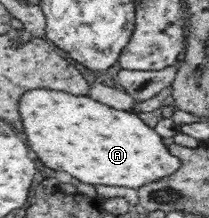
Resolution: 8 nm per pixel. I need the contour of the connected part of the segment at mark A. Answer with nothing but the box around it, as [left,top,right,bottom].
[19,89,181,189]

